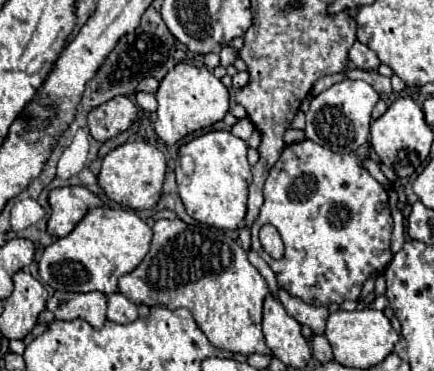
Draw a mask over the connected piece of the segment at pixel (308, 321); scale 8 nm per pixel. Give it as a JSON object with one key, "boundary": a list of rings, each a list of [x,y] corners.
{"boundary":[[[284,289],[278,291],[278,301],[284,305],[288,315],[292,315],[300,325],[308,325],[314,335],[322,335],[328,319],[328,309],[322,305],[310,305],[304,303],[302,299],[286,293]]]}

